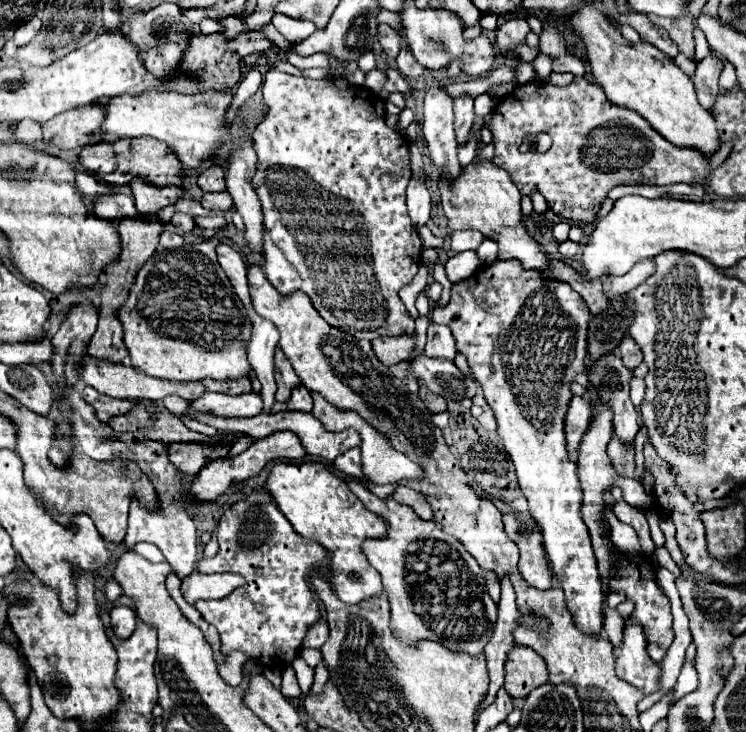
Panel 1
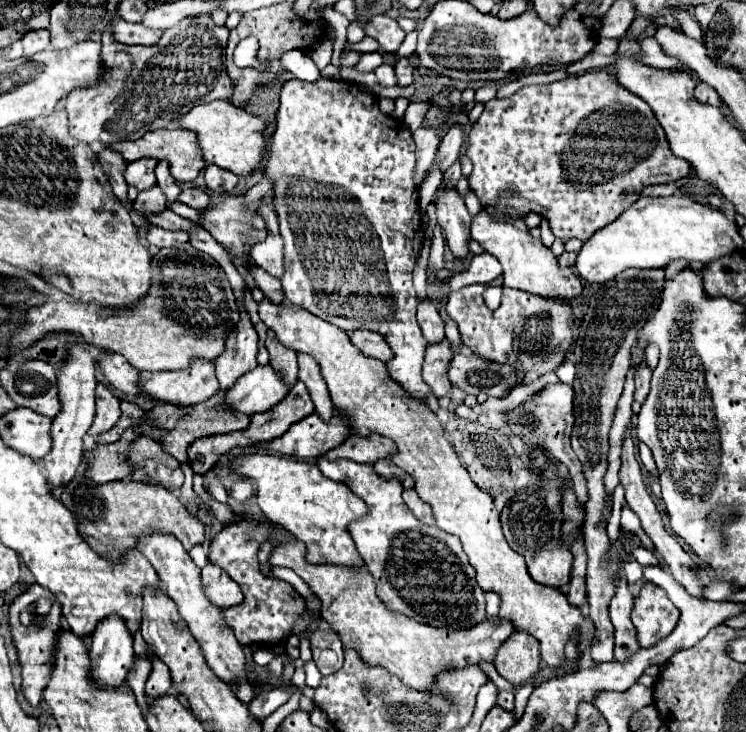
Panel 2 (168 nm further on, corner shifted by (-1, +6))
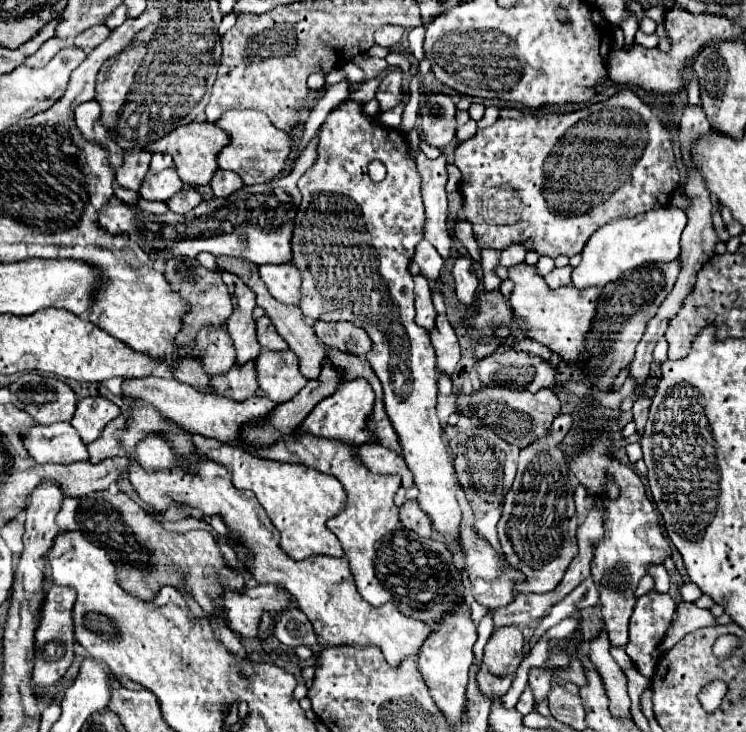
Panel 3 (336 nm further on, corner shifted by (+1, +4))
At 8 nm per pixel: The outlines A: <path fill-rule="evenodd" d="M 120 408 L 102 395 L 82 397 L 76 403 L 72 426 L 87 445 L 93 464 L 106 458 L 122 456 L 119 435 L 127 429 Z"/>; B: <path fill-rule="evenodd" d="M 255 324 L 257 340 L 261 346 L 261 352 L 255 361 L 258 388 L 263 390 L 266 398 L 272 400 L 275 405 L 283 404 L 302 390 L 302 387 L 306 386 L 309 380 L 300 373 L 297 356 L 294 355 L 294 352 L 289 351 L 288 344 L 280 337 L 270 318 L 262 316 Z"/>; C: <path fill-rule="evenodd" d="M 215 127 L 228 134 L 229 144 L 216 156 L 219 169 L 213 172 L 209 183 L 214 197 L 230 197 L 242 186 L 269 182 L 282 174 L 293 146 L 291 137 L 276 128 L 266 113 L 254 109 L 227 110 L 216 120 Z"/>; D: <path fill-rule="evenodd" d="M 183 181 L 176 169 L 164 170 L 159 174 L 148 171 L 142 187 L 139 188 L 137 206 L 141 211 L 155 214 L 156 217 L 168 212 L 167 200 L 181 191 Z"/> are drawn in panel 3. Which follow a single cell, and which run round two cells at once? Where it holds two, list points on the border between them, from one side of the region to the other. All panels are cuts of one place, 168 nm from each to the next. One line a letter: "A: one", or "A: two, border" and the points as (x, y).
A: two, border (120, 414), (112, 419), (95, 439), (86, 444)
B: two, border (261, 349), (269, 348), (274, 351), (288, 350)
C: two, border (219, 169), (233, 171), (245, 184)
D: two, border (139, 197), (153, 200), (166, 201)

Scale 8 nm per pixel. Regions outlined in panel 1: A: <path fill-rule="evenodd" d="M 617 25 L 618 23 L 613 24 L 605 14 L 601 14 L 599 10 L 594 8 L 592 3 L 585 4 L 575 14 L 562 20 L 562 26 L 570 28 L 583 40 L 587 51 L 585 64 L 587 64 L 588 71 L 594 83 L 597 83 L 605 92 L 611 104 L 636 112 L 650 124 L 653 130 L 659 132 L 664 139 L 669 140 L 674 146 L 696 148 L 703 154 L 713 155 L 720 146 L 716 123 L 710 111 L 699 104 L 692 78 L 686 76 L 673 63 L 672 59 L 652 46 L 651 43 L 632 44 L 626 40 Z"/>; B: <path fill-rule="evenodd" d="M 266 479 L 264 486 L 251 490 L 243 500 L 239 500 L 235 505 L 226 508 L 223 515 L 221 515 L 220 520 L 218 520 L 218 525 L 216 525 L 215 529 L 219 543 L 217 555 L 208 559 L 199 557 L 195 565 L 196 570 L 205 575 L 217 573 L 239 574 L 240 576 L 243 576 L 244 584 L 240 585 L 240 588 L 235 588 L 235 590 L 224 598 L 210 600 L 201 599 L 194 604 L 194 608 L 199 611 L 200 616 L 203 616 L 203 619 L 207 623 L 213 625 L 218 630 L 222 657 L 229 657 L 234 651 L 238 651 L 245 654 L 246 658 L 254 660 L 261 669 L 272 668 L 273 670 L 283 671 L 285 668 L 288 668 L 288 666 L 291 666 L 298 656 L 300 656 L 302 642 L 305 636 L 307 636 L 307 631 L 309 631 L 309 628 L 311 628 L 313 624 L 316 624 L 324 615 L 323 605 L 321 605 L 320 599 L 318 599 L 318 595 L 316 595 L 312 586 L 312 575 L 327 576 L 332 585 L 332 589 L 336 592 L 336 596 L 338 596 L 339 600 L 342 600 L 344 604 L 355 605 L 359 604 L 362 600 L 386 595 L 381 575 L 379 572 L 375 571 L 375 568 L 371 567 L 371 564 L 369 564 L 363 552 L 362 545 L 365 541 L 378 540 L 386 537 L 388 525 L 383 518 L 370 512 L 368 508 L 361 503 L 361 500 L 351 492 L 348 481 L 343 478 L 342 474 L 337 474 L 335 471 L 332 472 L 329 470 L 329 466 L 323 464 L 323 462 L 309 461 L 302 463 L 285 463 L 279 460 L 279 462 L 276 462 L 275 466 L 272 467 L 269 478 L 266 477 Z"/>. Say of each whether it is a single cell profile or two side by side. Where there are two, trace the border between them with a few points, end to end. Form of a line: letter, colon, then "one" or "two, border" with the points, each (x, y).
A: one
B: two, border (265, 485), (292, 527), (300, 535), (313, 539), (328, 551), (331, 570), (327, 576)

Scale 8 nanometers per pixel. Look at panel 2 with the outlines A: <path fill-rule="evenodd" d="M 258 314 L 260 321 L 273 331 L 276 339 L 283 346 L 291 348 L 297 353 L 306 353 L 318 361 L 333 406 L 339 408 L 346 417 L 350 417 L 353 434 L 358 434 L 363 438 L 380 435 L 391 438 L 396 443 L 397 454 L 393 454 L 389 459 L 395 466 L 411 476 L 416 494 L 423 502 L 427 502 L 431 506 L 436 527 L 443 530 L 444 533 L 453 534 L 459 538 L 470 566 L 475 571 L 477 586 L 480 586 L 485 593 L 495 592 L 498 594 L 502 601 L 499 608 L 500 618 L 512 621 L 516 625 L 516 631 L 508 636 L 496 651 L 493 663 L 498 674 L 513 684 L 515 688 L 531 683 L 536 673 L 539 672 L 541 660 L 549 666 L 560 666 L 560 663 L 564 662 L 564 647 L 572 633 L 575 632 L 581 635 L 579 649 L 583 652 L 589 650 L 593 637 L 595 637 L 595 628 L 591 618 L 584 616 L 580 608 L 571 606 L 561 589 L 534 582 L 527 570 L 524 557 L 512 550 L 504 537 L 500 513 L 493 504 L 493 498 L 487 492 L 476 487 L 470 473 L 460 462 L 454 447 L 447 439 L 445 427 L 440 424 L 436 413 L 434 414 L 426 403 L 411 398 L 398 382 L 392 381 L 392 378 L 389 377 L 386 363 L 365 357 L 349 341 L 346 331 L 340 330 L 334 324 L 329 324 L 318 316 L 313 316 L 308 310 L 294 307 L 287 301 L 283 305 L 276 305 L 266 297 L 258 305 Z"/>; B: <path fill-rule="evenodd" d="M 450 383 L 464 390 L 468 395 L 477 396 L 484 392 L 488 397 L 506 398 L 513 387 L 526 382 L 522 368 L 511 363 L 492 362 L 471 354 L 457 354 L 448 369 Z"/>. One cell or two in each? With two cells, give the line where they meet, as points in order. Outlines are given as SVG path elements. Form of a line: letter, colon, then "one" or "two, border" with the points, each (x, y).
A: two, border (516, 629), (525, 629), (536, 640), (539, 644), (541, 659)
B: one

